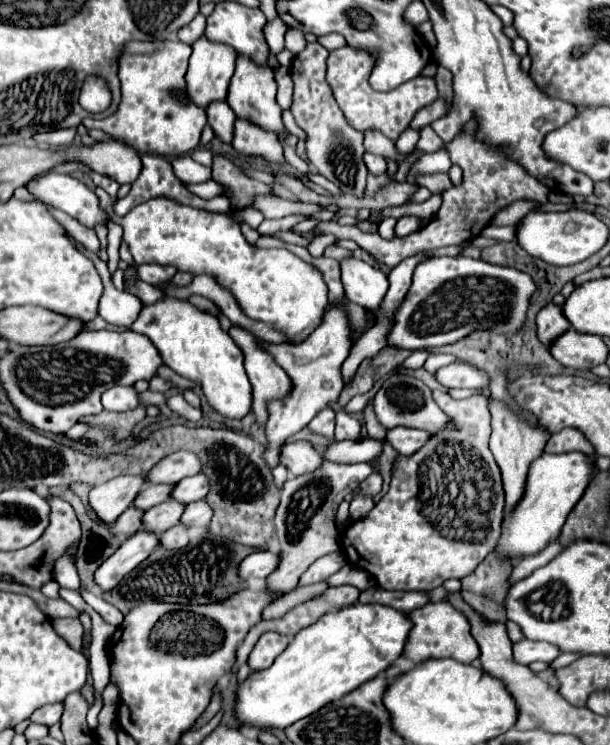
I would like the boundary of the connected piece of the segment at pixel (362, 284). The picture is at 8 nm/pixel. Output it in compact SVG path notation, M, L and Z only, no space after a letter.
M355 256L343 258L339 264L347 298L365 310L377 310L389 288L387 276Z

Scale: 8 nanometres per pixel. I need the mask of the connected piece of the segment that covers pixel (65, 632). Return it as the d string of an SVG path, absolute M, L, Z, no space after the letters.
M57 622L53 624L55 632L67 640L67 644L71 644L71 648L75 648L77 652L83 652L83 626L81 622Z

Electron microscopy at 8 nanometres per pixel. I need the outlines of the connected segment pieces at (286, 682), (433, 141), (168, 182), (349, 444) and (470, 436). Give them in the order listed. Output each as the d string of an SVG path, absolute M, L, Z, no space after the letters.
M353 604L335 612L327 612L315 624L299 630L293 642L275 658L273 666L263 672L251 672L249 678L237 690L237 718L253 728L287 728L293 722L307 718L321 710L325 704L339 700L341 696L353 692L367 680L385 672L401 654L407 636L413 628L409 614L403 614L391 606L383 604Z
M425 126L421 130L421 138L417 142L417 148L421 148L423 152L435 152L435 148L443 148L443 142L439 140L439 136L435 134L435 130L431 126Z
M143 154L141 160L143 160L143 170L141 170L139 178L135 180L135 184L131 186L131 192L129 192L123 200L117 200L117 202L115 202L115 212L117 212L117 216L125 216L125 214L131 212L135 206L139 206L139 204L143 204L143 202L147 202L147 200L151 200L151 198L159 198L159 196L169 198L169 200L175 200L175 202L185 204L185 206L191 206L191 208L201 208L201 210L205 210L205 212L215 212L215 214L227 214L227 212L231 212L231 204L229 204L229 200L227 200L223 194L221 194L221 196L215 196L213 200L203 200L203 198L191 194L191 192L187 190L187 186L173 174L173 168L171 168L171 164L169 164L167 158Z
M359 438L359 440L343 440L331 444L321 456L327 456L327 460L339 460L339 462L373 462L383 452L385 440L377 438Z
M437 390L433 392L433 400L459 424L459 432L431 436L415 456L397 458L389 492L365 518L353 522L341 536L341 550L349 564L371 572L375 582L385 590L433 590L449 578L465 578L495 550L501 536L505 496L499 466L489 452L491 414L479 416L479 396L455 400L447 392Z

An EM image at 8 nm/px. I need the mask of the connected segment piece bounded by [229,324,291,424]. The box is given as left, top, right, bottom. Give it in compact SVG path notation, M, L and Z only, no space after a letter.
M233 324L229 328L229 334L245 354L245 368L253 386L253 412L257 416L257 422L265 424L267 402L287 396L287 392L291 390L291 380L249 330Z

